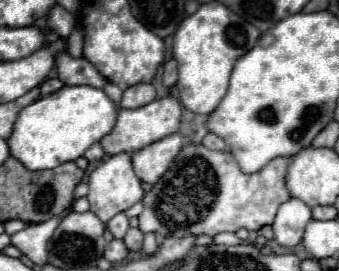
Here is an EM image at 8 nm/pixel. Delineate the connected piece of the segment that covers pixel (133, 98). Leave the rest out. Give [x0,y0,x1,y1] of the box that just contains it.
[121,83,157,109]

